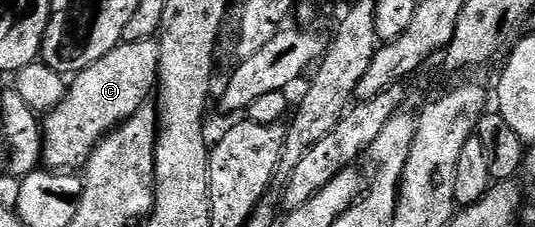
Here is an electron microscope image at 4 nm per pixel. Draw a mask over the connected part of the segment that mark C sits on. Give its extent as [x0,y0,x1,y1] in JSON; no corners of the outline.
[41,40,160,171]

